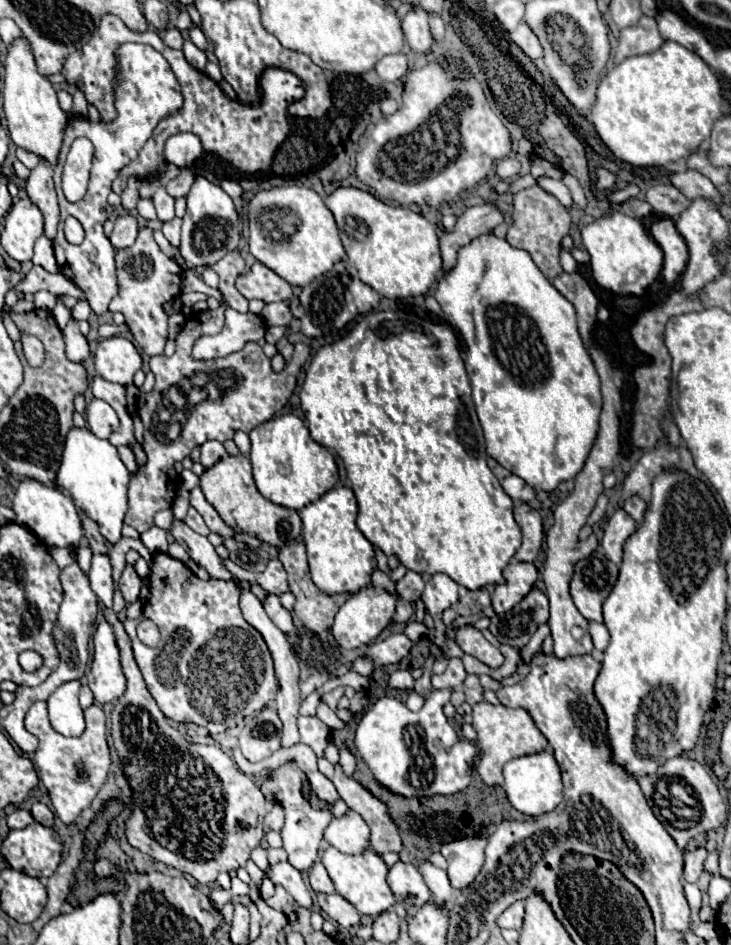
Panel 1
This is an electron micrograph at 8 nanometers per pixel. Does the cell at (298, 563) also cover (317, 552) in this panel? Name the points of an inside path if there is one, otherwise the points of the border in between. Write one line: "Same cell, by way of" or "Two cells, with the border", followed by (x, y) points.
Two cells, with the border (302, 540), (307, 548), (308, 564), (314, 584), (322, 592), (331, 595), (342, 592), (353, 593)

